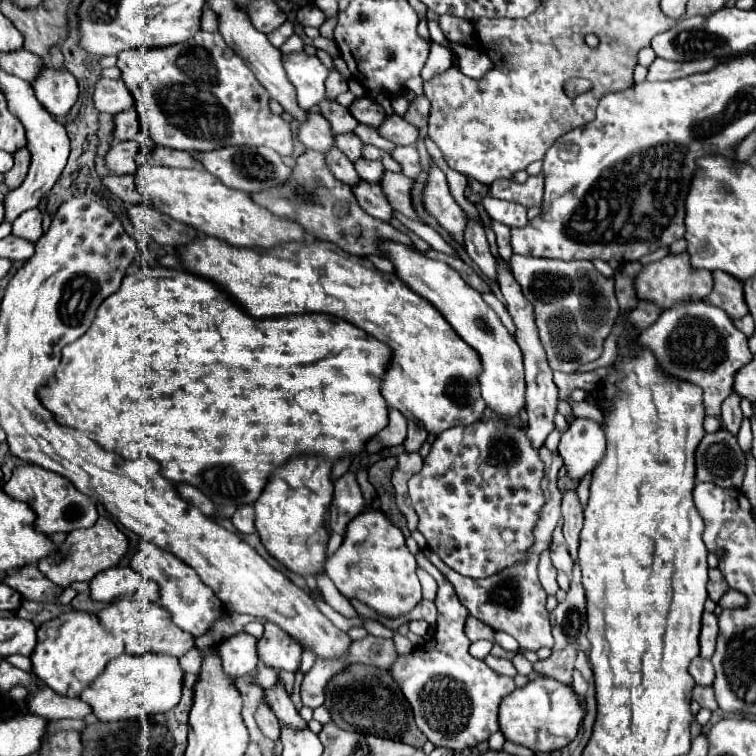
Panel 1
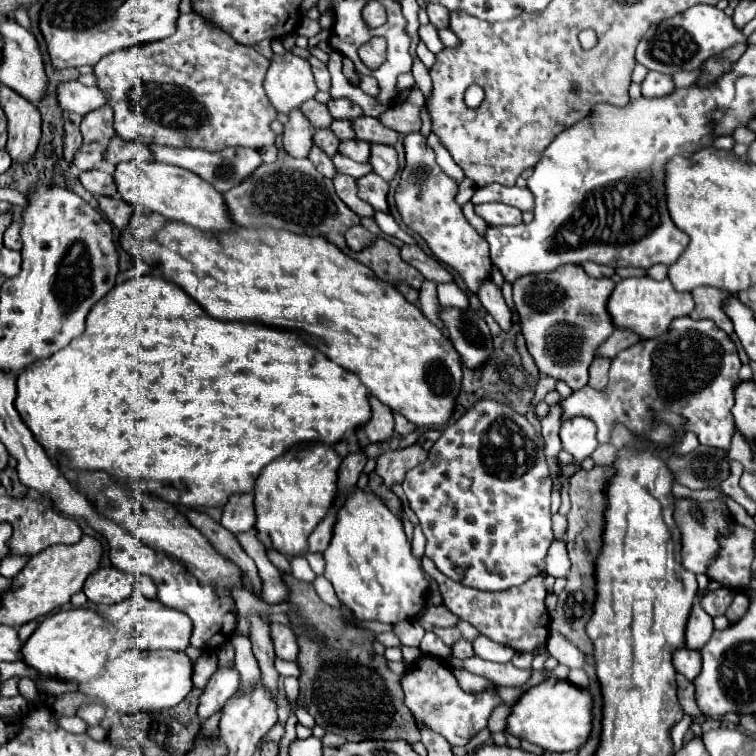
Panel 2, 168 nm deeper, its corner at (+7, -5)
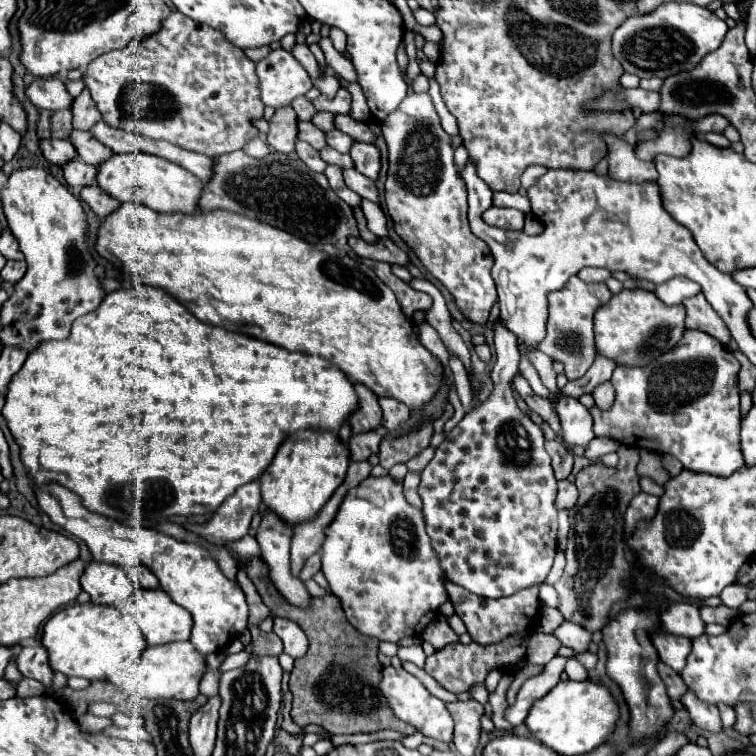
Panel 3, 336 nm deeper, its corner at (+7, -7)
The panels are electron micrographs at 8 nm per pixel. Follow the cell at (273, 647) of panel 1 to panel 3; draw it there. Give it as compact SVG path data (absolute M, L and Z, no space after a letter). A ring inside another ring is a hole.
M274 618L274 632L284 642L286 654L290 654L292 658L300 658L300 656L306 654L308 638L296 622L292 622L288 618Z

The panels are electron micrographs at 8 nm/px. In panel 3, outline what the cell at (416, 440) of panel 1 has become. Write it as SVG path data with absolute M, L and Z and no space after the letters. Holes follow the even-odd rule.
M380 398L380 406L382 406L382 412L384 412L384 428L388 428L390 432L396 430L402 422L408 420L410 416L410 410L406 408L406 404L400 404L398 400L392 400L392 398Z

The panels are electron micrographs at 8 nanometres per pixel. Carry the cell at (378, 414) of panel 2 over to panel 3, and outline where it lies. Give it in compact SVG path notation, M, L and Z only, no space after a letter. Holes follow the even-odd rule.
M354 382L354 390L358 394L358 408L348 418L352 432L360 434L378 428L382 424L382 410L378 404L378 396L368 392L368 388L364 388L364 384L358 382Z

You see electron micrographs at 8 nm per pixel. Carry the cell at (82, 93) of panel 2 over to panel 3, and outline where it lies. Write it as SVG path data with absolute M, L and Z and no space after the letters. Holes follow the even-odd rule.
M36 78L30 82L26 88L26 98L36 106L36 108L46 108L46 110L62 110L72 106L72 96L66 92L64 82L56 78Z

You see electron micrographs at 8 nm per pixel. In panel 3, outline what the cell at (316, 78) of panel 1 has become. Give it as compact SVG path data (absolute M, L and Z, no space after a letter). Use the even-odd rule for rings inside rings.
M284 48L272 50L256 64L260 98L266 106L288 106L296 96L312 88L312 80L302 64Z

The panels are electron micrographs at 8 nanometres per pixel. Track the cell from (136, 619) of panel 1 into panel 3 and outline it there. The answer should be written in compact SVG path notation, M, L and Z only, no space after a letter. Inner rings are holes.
M138 588L138 590L134 590L132 596L128 598L128 602L124 604L124 610L134 618L134 622L142 630L148 646L168 644L168 642L178 642L178 640L190 638L192 616L182 606L176 606L162 588L156 588L156 590Z

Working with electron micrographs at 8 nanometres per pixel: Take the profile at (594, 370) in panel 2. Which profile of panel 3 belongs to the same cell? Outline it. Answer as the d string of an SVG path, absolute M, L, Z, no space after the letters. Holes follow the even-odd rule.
M608 382L608 384L600 386L600 388L596 388L596 392L592 392L592 396L594 396L596 406L598 406L600 410L608 410L608 408L614 404L614 396L616 396L616 392L614 392L612 384Z

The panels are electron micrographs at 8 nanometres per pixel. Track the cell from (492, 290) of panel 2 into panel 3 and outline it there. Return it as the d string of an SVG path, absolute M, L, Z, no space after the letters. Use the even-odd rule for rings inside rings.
M500 322L494 330L494 346L494 392L486 402L468 412L450 434L446 434L446 440L436 448L434 458L422 470L420 484L426 532L432 538L432 548L436 548L448 580L484 598L512 596L518 590L544 584L556 556L558 530L556 478L550 466L550 456L544 450L544 434L514 400L512 380L518 374L520 354L516 352L512 332L504 332Z

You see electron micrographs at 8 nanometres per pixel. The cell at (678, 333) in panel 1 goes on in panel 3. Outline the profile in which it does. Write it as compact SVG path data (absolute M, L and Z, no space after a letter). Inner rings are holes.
M686 330L676 348L660 356L660 360L652 360L648 368L616 368L610 382L616 388L616 402L610 410L600 412L600 408L592 408L594 416L594 434L612 438L620 444L646 448L658 454L670 454L678 458L684 468L700 470L716 476L730 476L738 468L744 466L744 458L740 452L740 394L736 388L740 364L730 350L726 350L712 336L696 330Z

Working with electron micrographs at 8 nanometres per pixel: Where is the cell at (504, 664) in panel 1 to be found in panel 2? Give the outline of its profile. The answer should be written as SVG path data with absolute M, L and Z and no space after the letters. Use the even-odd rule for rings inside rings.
M472 656L472 658L452 658L450 662L452 666L458 666L458 668L464 668L472 674L478 674L482 678L488 678L490 682L494 682L496 686L520 686L524 684L528 678L530 678L530 670L518 670L514 664L496 664L496 662L488 662L488 660L482 660L478 656Z

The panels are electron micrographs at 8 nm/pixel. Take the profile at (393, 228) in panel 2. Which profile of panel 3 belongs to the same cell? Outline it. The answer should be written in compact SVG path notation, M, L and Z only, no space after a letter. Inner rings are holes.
M364 198L362 204L360 204L360 208L362 208L362 212L364 212L366 220L368 220L368 230L370 230L372 234L376 234L376 236L388 236L388 228L386 228L388 218L386 218L386 214L382 212L380 204L370 202L370 200Z

